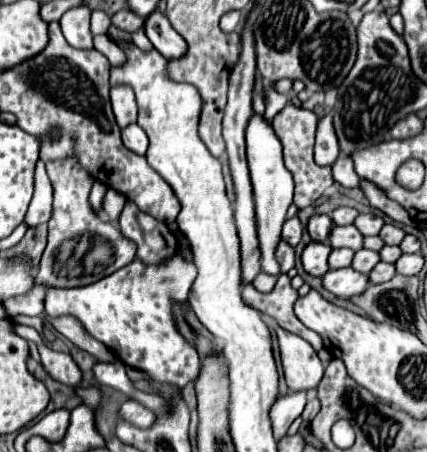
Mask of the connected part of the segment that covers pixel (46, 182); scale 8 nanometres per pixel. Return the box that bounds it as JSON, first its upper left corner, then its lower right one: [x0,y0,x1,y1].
[24,160,52,227]

